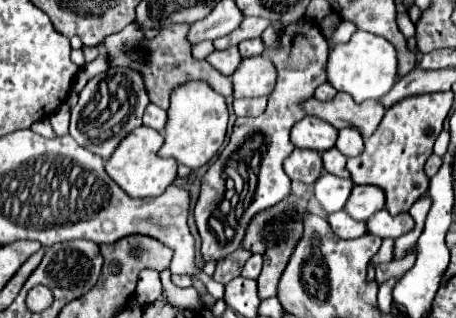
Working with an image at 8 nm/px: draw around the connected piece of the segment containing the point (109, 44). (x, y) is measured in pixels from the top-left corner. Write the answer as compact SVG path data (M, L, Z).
M131 23L123 31L105 37L103 49L111 57L111 65L113 67L121 65L121 67L131 67L131 69L141 71L143 79L145 79L147 93L151 97L151 103L159 105L165 111L169 109L171 91L175 87L187 83L187 81L207 81L217 93L221 93L223 97L231 97L233 89L231 89L231 83L229 83L229 77L225 77L219 71L215 71L207 61L193 59L191 45L185 39L187 31L189 31L189 23L171 25L171 27L165 27L163 31L159 31L159 35L153 37L151 41L145 41L143 33L139 31L139 27L135 27L135 23Z

